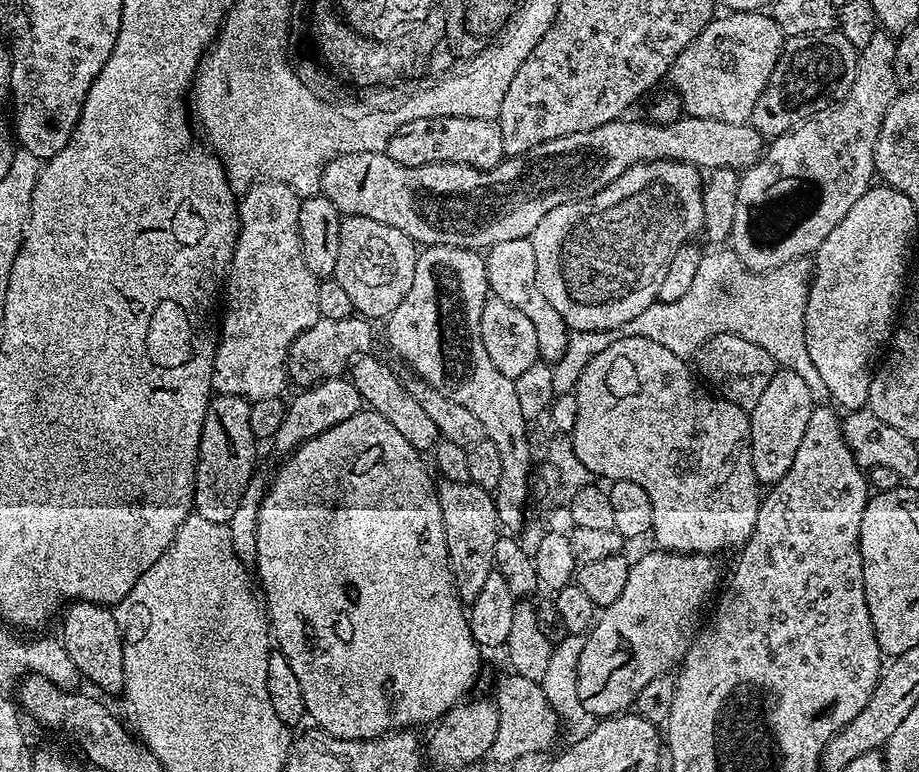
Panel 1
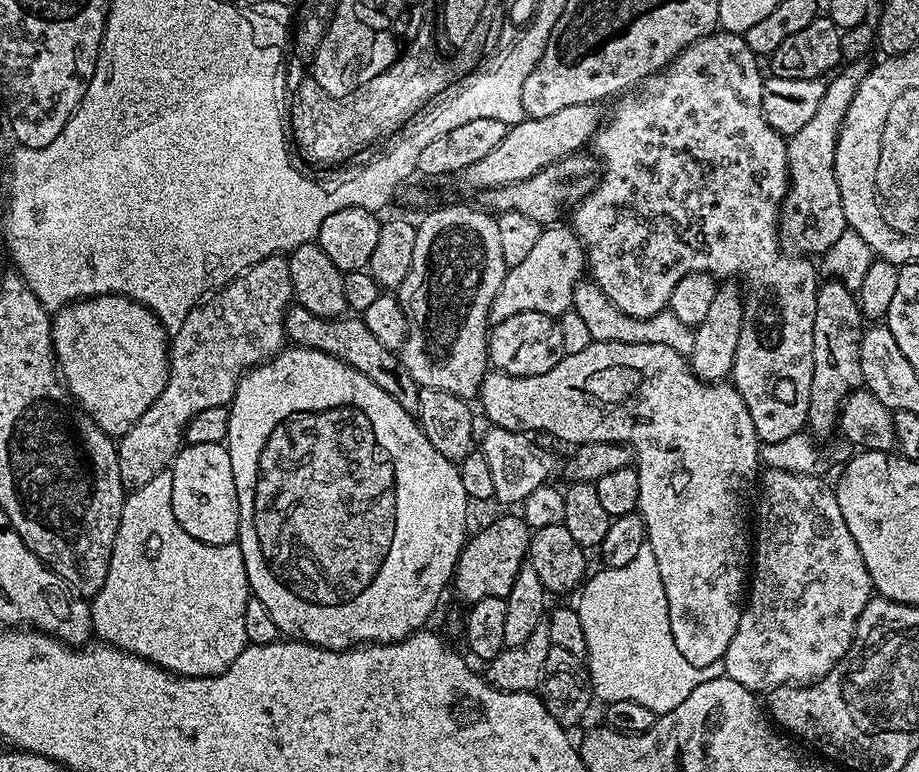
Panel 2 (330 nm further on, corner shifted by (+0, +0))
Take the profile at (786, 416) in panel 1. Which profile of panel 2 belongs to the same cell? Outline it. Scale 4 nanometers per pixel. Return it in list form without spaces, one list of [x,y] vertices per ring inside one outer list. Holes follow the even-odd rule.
[[[717,30],[711,36],[703,36],[698,42],[694,42],[686,50],[682,50],[668,65],[664,67],[663,72],[651,77],[643,85],[644,92],[637,91],[635,94],[627,95],[624,99],[624,105],[617,110],[616,113],[611,113],[610,119],[601,127],[600,131],[592,137],[590,141],[590,148],[597,157],[602,158],[602,175],[600,182],[597,184],[595,190],[587,196],[586,199],[581,200],[579,204],[575,205],[574,211],[570,221],[570,227],[575,232],[576,237],[579,238],[580,243],[584,245],[586,253],[586,268],[590,273],[591,283],[597,284],[602,290],[602,294],[606,294],[606,298],[614,306],[618,306],[618,310],[622,310],[622,314],[633,316],[641,320],[642,318],[650,318],[654,314],[665,311],[668,306],[668,299],[672,293],[672,288],[678,286],[678,282],[682,282],[682,278],[686,278],[686,274],[691,272],[708,272],[711,276],[717,278],[738,278],[739,283],[743,288],[744,298],[744,317],[742,318],[742,334],[738,334],[738,350],[734,354],[734,366],[732,367],[732,374],[730,377],[731,383],[736,385],[738,394],[742,394],[742,402],[746,402],[746,410],[750,410],[750,418],[754,418],[754,430],[756,435],[760,437],[763,443],[782,442],[782,438],[790,438],[790,434],[798,434],[805,431],[808,423],[808,407],[810,406],[810,386],[812,385],[812,375],[814,374],[814,358],[812,351],[814,350],[814,310],[816,309],[816,289],[818,287],[818,279],[816,280],[816,268],[811,259],[802,256],[793,256],[790,252],[785,252],[780,247],[780,229],[778,227],[780,222],[780,205],[784,202],[784,196],[788,192],[788,146],[785,137],[773,130],[770,122],[766,122],[766,114],[762,110],[762,94],[764,93],[764,81],[766,79],[765,73],[760,73],[758,65],[758,58],[746,46],[743,35],[734,32],[725,32]]]

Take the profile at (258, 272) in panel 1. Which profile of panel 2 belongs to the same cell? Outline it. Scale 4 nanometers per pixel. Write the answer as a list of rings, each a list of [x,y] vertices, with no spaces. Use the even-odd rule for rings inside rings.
[[[279,254],[266,257],[250,266],[223,288],[215,289],[207,299],[192,308],[190,314],[186,314],[186,322],[182,322],[182,326],[170,340],[168,377],[162,394],[158,394],[146,414],[142,414],[138,422],[134,422],[134,426],[130,426],[130,430],[119,437],[116,453],[124,485],[129,489],[146,486],[146,482],[151,482],[158,474],[169,471],[172,460],[180,453],[184,444],[184,431],[190,418],[194,418],[194,414],[199,414],[201,410],[231,405],[232,396],[245,372],[282,351],[286,344],[284,316],[293,300],[290,266],[287,259]]]

